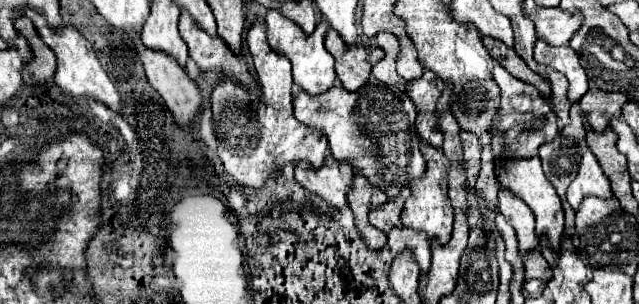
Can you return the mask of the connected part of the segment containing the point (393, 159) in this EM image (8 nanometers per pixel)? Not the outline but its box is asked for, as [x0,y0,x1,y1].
[293,77,425,199]

